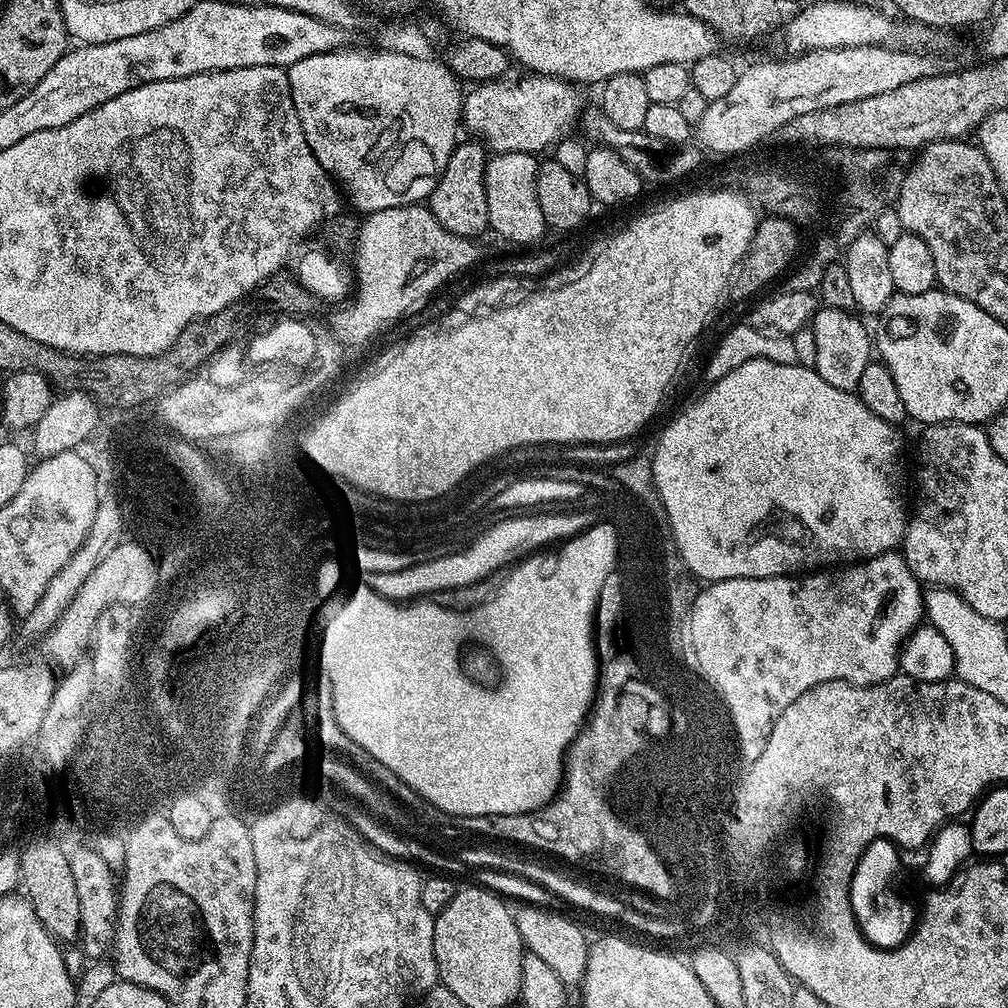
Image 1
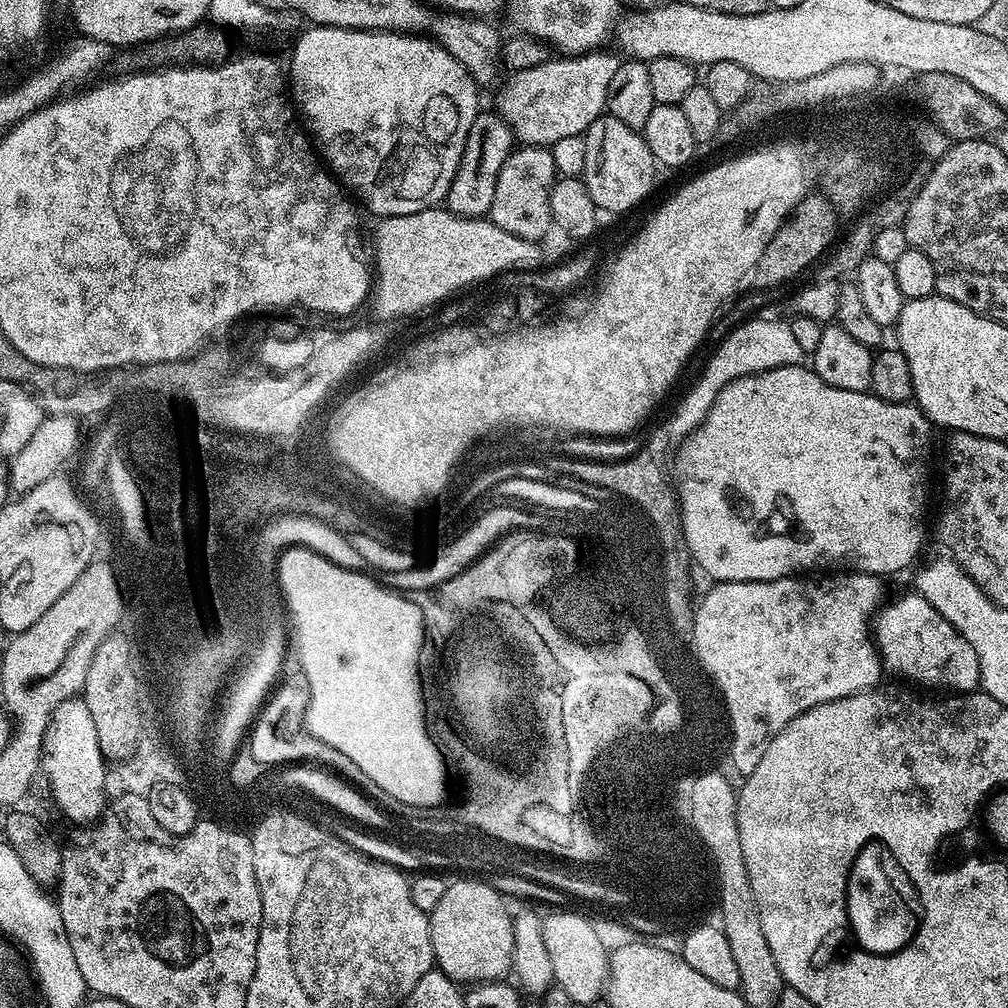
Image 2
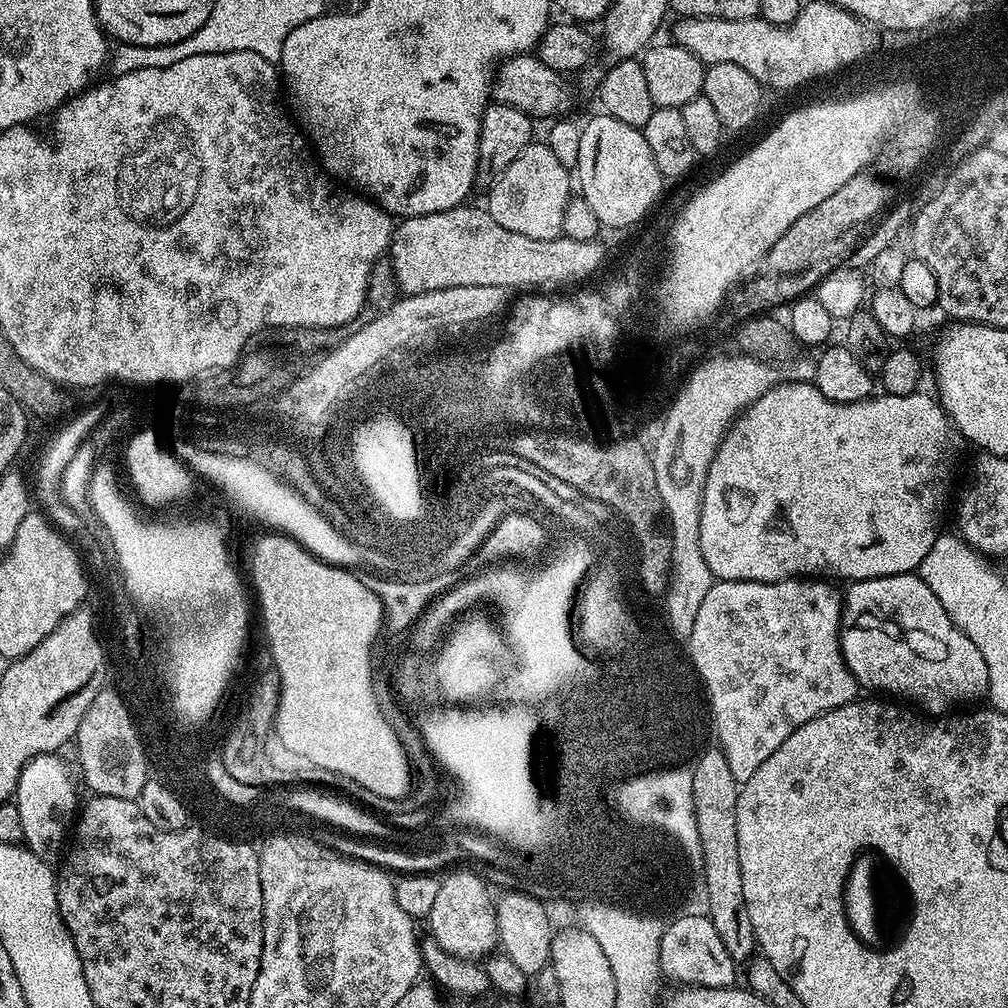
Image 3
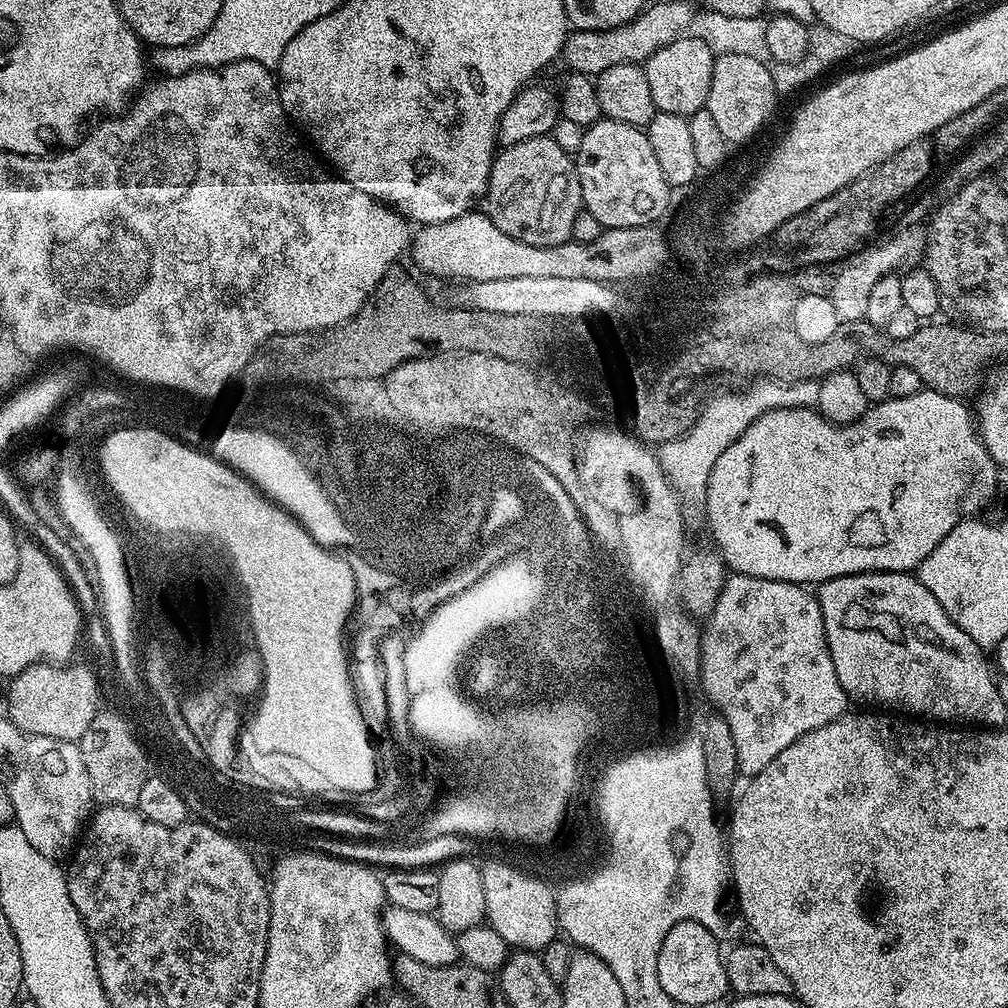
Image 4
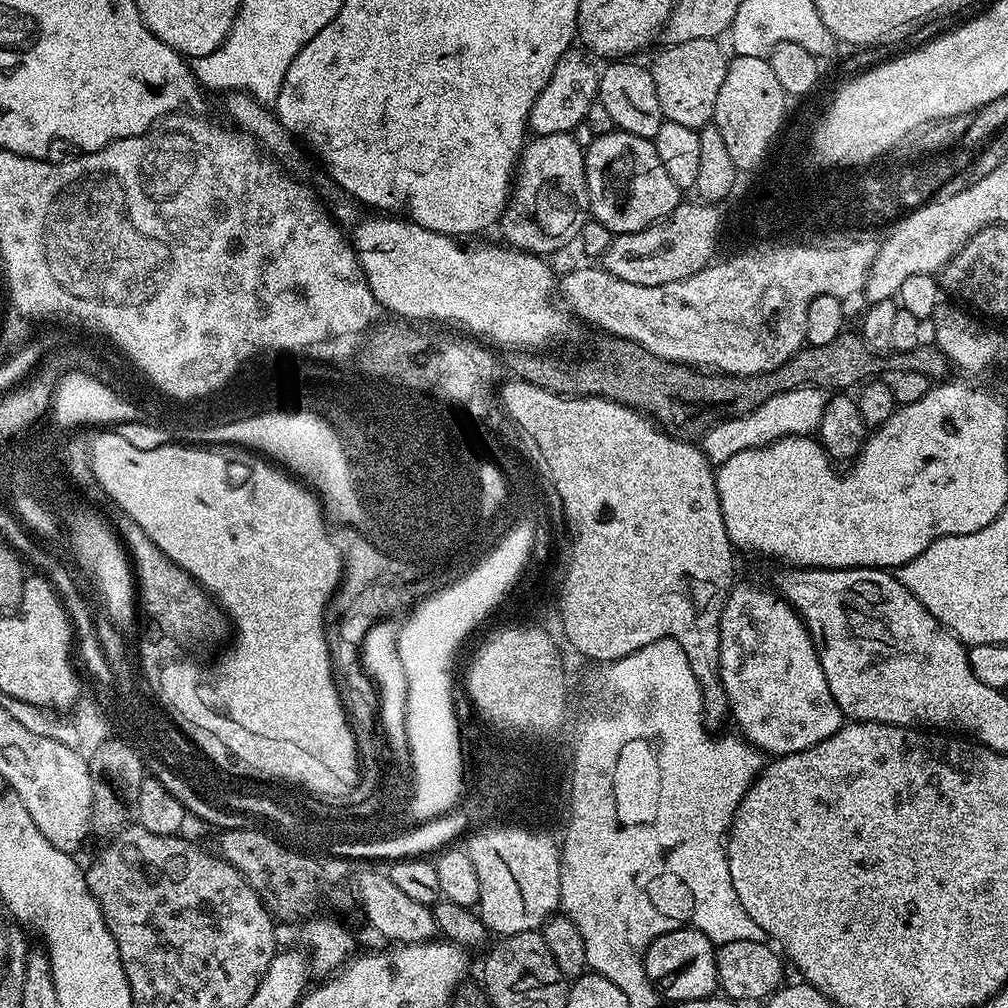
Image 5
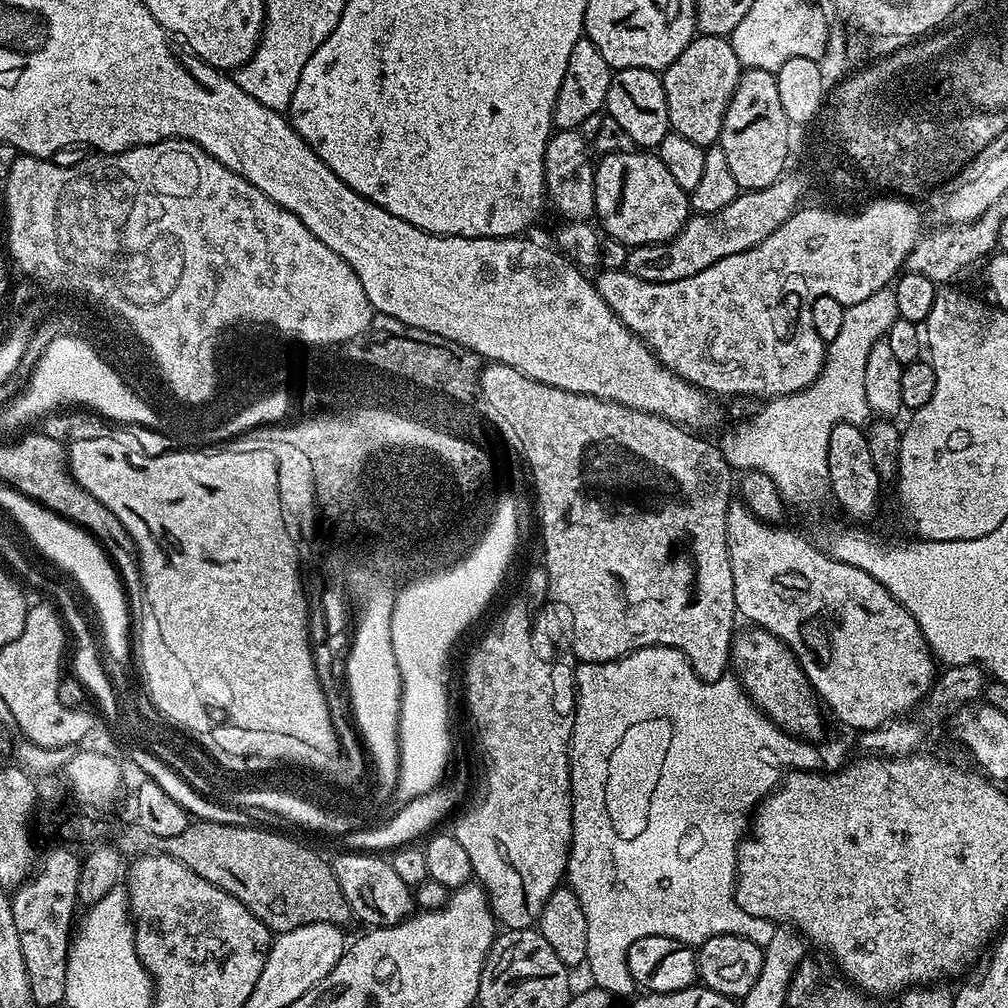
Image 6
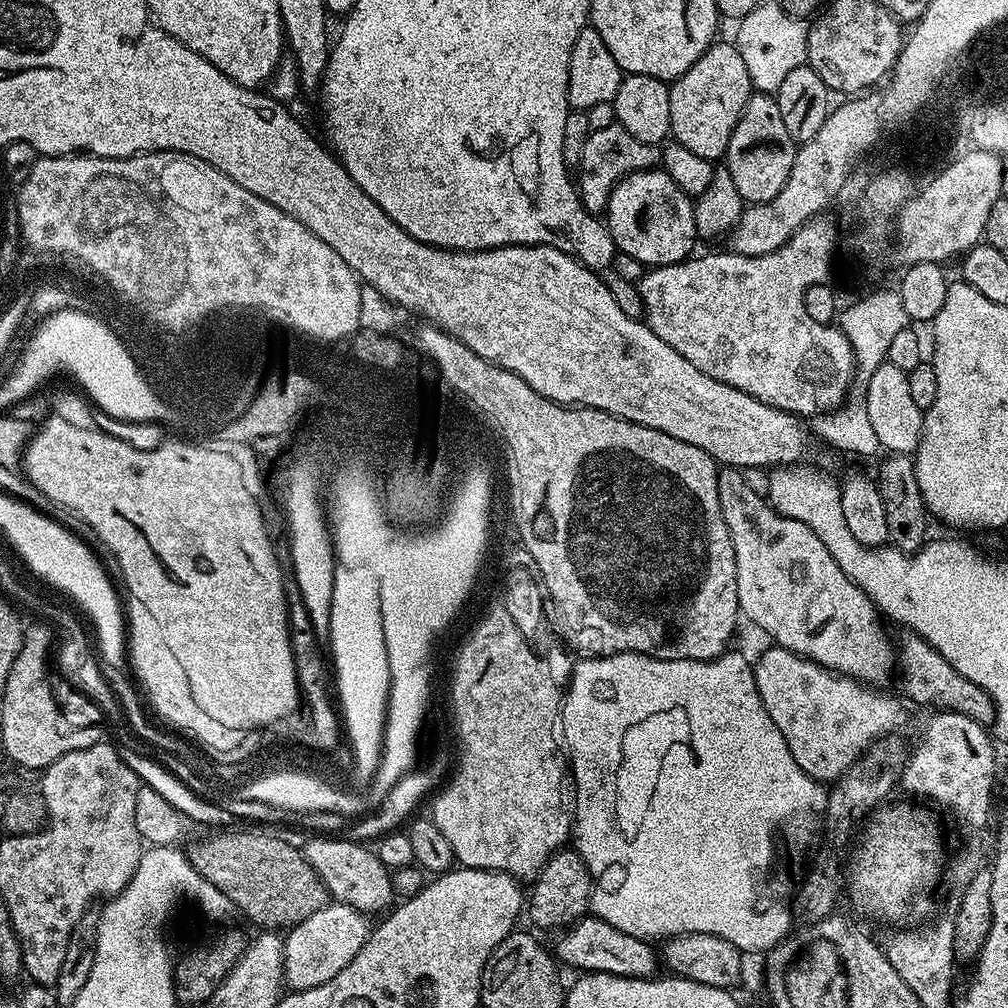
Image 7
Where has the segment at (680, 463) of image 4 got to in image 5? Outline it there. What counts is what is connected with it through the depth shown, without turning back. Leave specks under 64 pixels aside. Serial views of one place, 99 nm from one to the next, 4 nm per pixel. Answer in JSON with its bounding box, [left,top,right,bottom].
[702,388,829,465]

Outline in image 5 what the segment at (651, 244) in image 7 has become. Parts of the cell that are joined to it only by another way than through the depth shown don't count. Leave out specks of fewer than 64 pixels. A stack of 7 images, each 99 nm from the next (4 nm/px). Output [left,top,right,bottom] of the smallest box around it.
[584,130,682,234]

